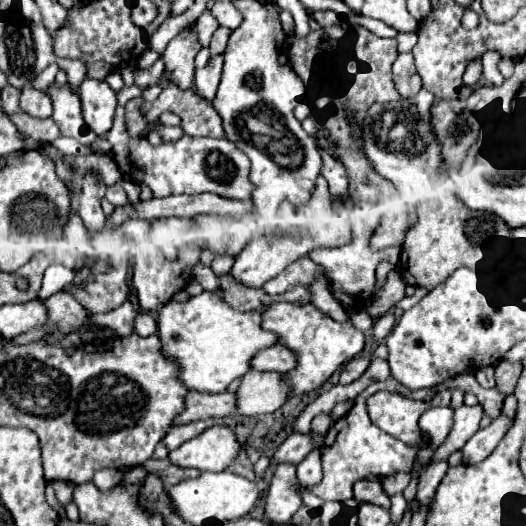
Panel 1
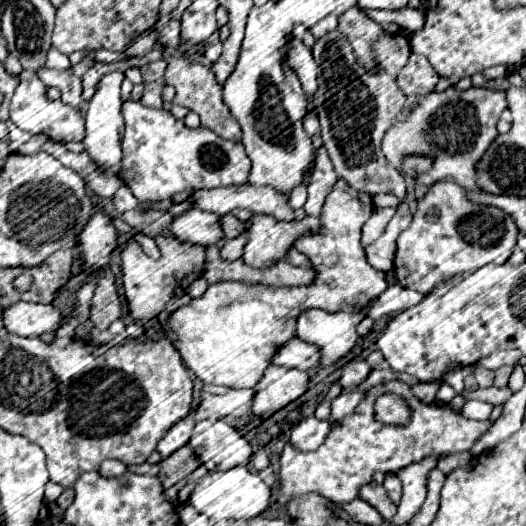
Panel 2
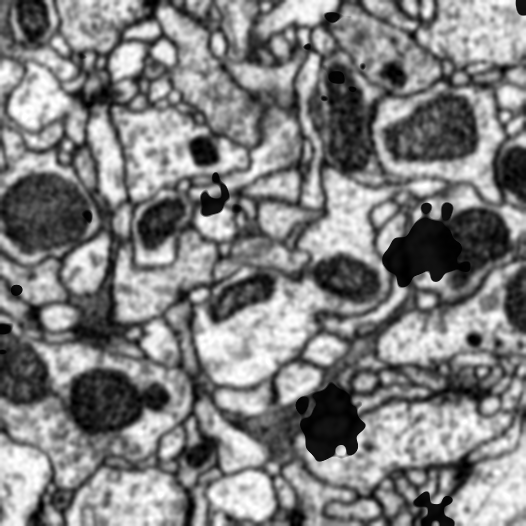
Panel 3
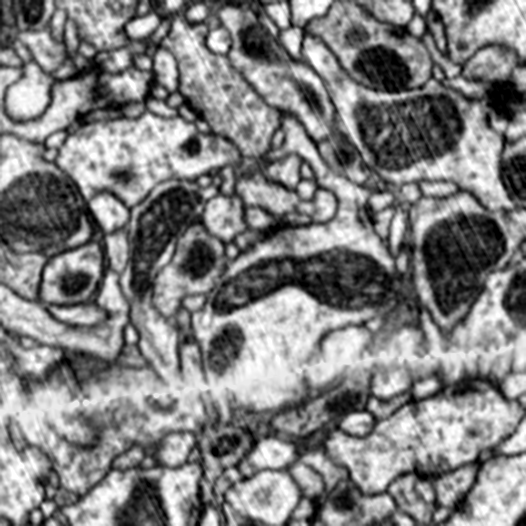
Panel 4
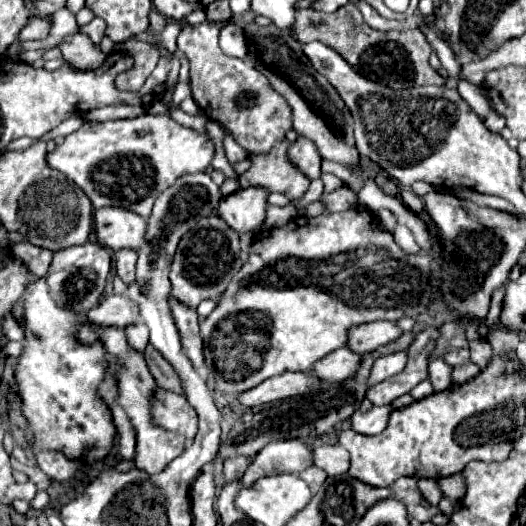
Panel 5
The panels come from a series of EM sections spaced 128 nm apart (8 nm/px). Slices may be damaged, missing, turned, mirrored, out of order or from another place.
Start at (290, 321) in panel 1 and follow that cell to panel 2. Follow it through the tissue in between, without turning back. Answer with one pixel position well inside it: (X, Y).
(336, 334)

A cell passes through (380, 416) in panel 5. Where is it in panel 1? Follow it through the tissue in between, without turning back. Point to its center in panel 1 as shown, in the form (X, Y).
(295, 449)

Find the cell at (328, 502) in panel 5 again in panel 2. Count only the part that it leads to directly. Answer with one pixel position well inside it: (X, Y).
(361, 511)

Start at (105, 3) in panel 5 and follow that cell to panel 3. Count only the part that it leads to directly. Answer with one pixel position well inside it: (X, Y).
(94, 12)

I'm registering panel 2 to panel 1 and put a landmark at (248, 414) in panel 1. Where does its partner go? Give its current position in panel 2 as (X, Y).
(242, 415)

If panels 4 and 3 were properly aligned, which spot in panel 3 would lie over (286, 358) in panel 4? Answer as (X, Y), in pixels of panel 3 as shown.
(293, 354)

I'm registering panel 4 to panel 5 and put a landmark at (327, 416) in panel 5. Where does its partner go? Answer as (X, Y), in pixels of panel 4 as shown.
(334, 415)

